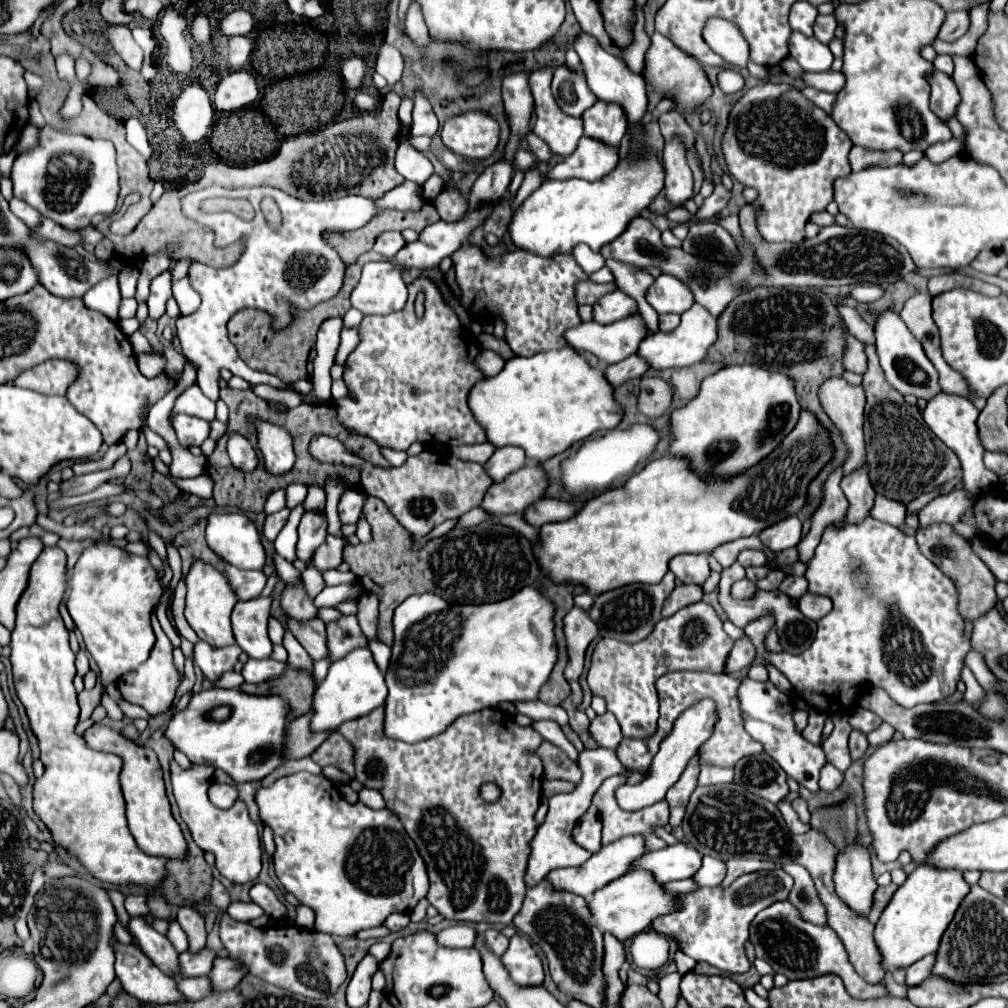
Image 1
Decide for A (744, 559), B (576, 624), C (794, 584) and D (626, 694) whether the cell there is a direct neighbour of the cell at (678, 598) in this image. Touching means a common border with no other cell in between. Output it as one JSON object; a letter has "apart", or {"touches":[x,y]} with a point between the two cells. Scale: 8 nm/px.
{"A":"apart","B":"apart","C":"apart","D":{"touches":[683,607]}}

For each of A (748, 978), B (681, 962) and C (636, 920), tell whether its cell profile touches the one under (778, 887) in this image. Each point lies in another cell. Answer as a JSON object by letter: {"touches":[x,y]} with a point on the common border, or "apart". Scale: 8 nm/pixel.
{"A":{"touches":[739,972]},"B":{"touches":[687,955]},"C":{"touches":[664,914]}}

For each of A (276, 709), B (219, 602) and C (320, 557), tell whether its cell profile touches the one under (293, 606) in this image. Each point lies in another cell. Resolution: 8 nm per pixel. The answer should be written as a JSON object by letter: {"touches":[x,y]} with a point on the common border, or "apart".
{"A":"apart","B":"apart","C":"apart"}

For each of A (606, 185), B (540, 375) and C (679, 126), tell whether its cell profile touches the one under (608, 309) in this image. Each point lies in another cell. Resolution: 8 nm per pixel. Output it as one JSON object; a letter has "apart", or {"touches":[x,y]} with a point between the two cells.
{"A":"apart","B":"apart","C":"apart"}

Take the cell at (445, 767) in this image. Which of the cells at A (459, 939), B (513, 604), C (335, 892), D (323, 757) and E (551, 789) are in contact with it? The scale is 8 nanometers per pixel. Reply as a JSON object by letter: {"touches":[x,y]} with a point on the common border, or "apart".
{"A":{"touches":[464,922]},"B":{"touches":[430,736]},"C":{"touches":[415,844]},"D":{"touches":[353,750]},"E":{"touches":[541,787]}}

